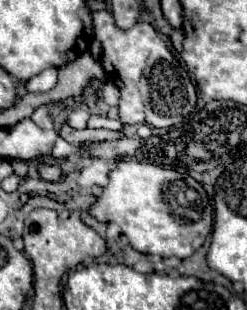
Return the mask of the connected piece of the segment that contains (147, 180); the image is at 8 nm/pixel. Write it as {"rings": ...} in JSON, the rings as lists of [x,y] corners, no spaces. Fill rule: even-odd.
{"rings":[[[117,160],[109,172],[109,184],[101,188],[101,194],[89,208],[89,214],[99,222],[115,222],[121,228],[121,234],[127,236],[129,244],[143,254],[157,254],[161,258],[177,256],[189,258],[211,234],[213,230],[213,208],[203,186],[193,180],[189,174],[181,174],[173,168],[145,164],[137,160]]]}

